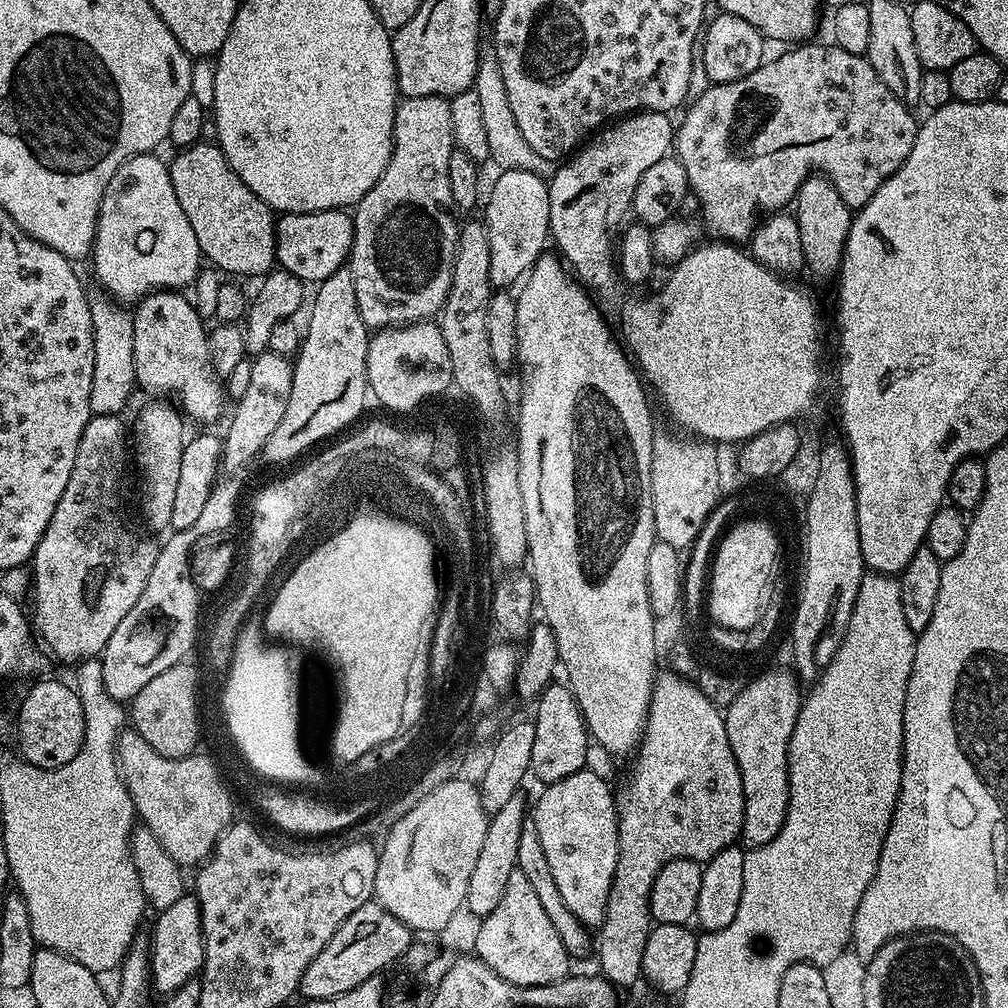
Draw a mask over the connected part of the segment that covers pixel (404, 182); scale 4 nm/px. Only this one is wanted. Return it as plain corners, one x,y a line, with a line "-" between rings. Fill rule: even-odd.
409,96
401,99
396,105
396,117
392,127
392,153
386,170
382,170
382,178
370,186
370,190
354,206
352,225
354,226
354,242
352,254
348,257
346,267
352,271
354,278
354,294
358,298
358,310
362,314
362,322
369,330
394,328
401,324
418,324
428,322
439,313
441,306
446,302
446,294
450,294
450,278
454,272
454,254
458,246
460,224
456,220
452,191
450,190
450,154
454,150
454,141
451,126
451,106
443,96
423,96
414,98

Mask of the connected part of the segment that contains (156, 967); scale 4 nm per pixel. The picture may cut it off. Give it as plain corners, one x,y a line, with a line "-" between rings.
185,894
173,905
157,913
153,932
150,932
152,953
152,987
157,993
178,990
182,982
193,979
204,967
204,931
201,928
200,904
195,895

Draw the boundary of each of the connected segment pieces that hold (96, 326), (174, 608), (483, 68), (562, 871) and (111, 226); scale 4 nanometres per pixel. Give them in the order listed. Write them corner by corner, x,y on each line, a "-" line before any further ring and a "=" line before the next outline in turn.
104,294
93,295
88,305
94,334
94,382
90,386
90,406
98,416
120,414
132,396
132,388
137,387
132,317
127,311
124,313
120,309
123,307
115,299
=
232,474
229,480
219,479
212,488
210,498
206,498
206,507
192,528
181,532
173,531
172,537
156,550
154,570
146,578
146,587
138,602
134,602
130,614
118,622
110,642
106,642
99,657
102,666
102,680
106,692
114,702
128,702
148,685
162,670
181,663
196,640
196,619
200,616
201,593
190,578
190,550
198,536
224,534
236,520
236,503
240,500
239,475
=
484,54
480,57
480,65
476,71
474,85
480,107
482,109
483,126
486,130
486,144
489,147
488,160
497,164
497,169
530,170
545,178
551,177
554,171
553,161
542,158
531,148
530,142
518,130
518,122
514,122
514,110
510,110
510,97
506,95
506,82
502,78
502,70
498,66
495,55
=
585,770
570,774
558,782
547,785
536,800
534,819
538,826
538,839
546,853
546,866
554,874
554,886
562,894
562,902
590,930
599,929
606,914
606,902
610,898
610,886
614,882
614,870
618,866
618,834
620,822
616,815
616,798
611,788
596,772
=
156,154
129,156
110,178
96,216
91,260
107,295
120,302
135,301
153,290
183,289
200,272
198,238
171,185
169,165

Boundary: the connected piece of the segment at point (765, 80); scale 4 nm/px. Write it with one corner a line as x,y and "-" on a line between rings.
804,42
799,46
789,47
792,48
789,52
784,52
773,60
771,57
761,64
758,70
754,70
754,74
746,74
746,78
738,78
738,82
712,84
696,101
693,99
687,105
688,113
685,114
681,124
679,121
674,132
674,155
682,162
682,166
686,166
686,178
691,195
694,200
696,196
697,202
700,203
704,224
716,235
713,237
724,242
751,241
752,231
760,225
760,221
769,214
785,211
795,201
796,192
799,191
804,179
813,174
826,177
838,190
838,194
842,194
848,208
853,210
864,208
866,202
874,198
882,182
886,182
886,178
897,172
902,162
906,162
906,158
910,158
910,150
914,150
914,138
918,127
918,120
912,117
913,109
903,104
890,90
890,86
886,86
886,82
882,82
882,78
874,74
874,66
870,66
867,55
850,54
850,50
842,50
834,42
816,43

